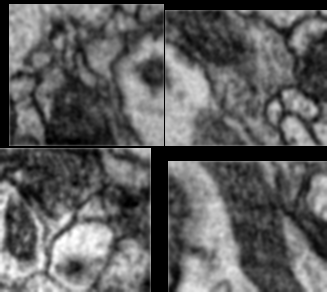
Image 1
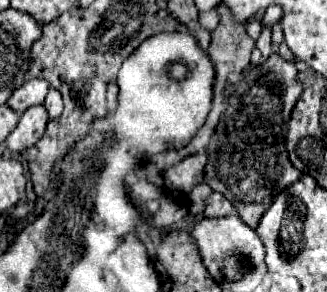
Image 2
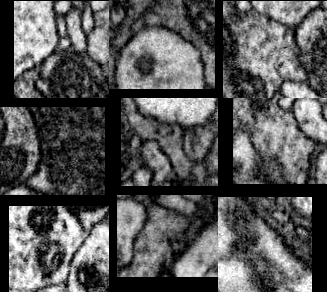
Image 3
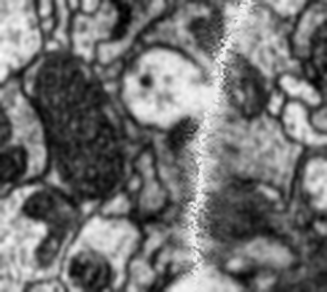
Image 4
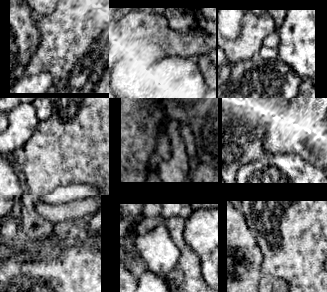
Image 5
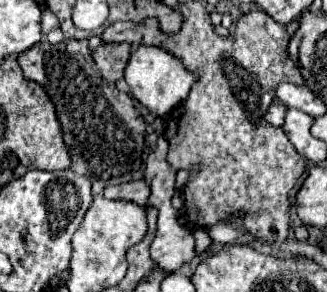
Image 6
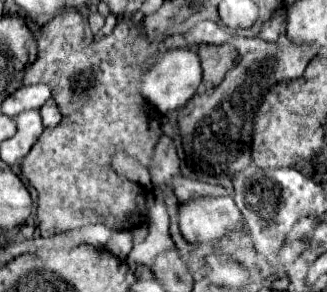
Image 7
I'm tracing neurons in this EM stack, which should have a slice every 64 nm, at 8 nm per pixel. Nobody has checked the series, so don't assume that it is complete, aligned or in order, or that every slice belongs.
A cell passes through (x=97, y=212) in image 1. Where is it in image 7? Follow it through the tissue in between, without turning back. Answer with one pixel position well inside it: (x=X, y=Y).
(x=183, y=188)

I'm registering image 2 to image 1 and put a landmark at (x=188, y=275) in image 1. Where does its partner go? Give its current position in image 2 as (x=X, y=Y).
(x=142, y=260)

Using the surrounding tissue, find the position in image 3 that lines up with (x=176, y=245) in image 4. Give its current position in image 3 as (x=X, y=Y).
(x=182, y=223)

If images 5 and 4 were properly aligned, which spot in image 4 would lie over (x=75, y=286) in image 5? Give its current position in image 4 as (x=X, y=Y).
(x=237, y=284)

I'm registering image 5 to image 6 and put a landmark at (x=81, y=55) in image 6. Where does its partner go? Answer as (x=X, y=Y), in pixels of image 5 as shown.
(x=240, y=70)

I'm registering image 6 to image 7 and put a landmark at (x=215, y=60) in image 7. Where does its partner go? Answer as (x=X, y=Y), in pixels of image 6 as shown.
(x=111, y=60)

